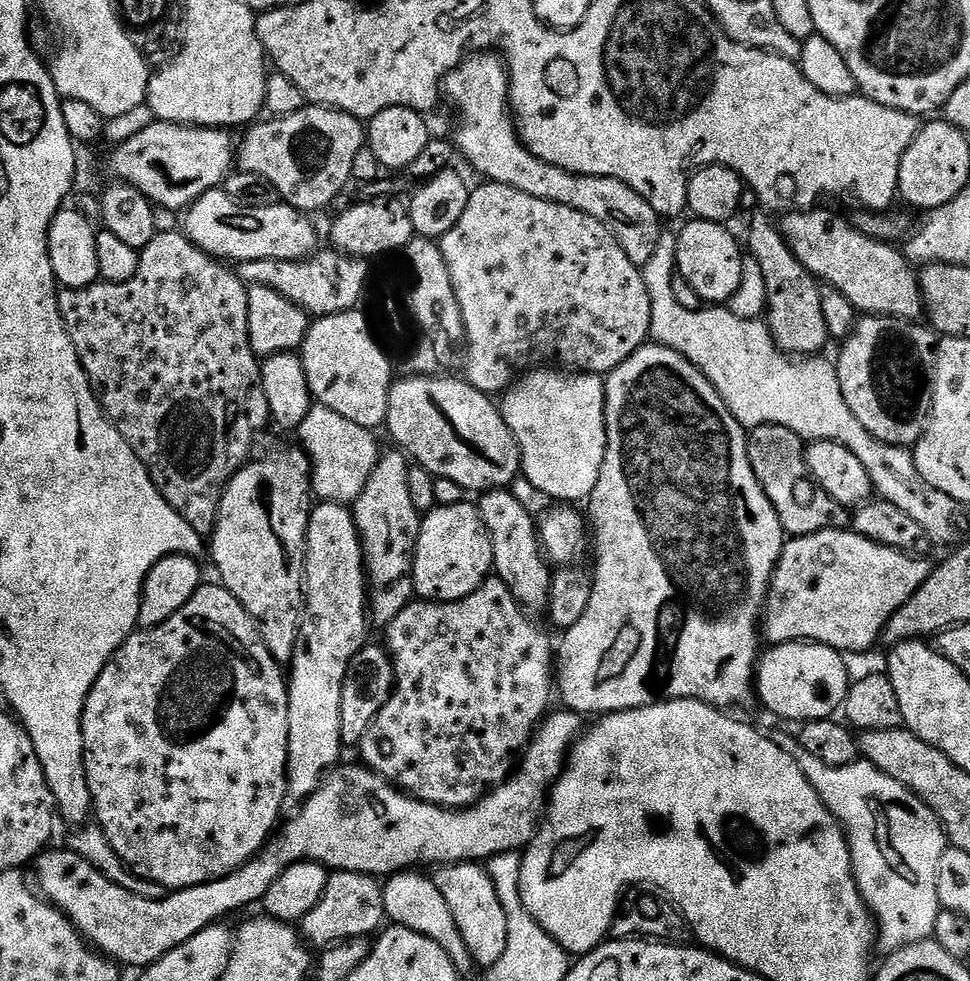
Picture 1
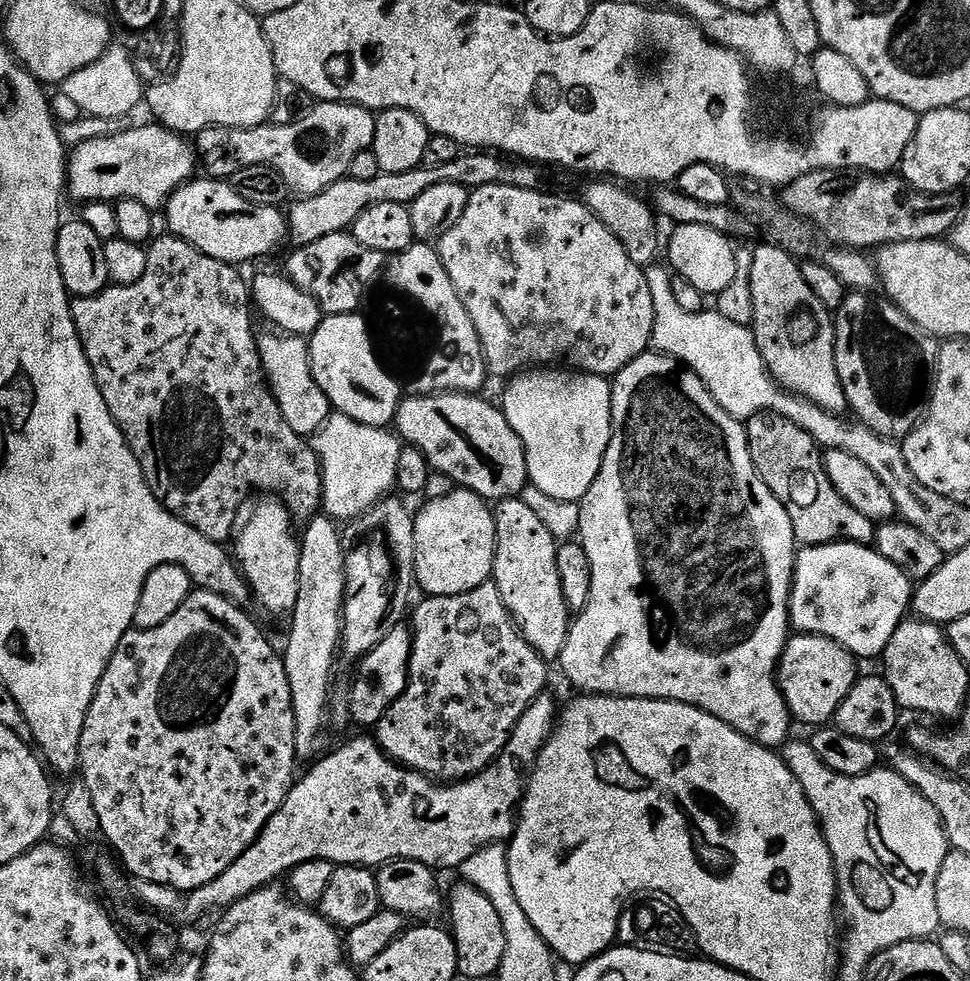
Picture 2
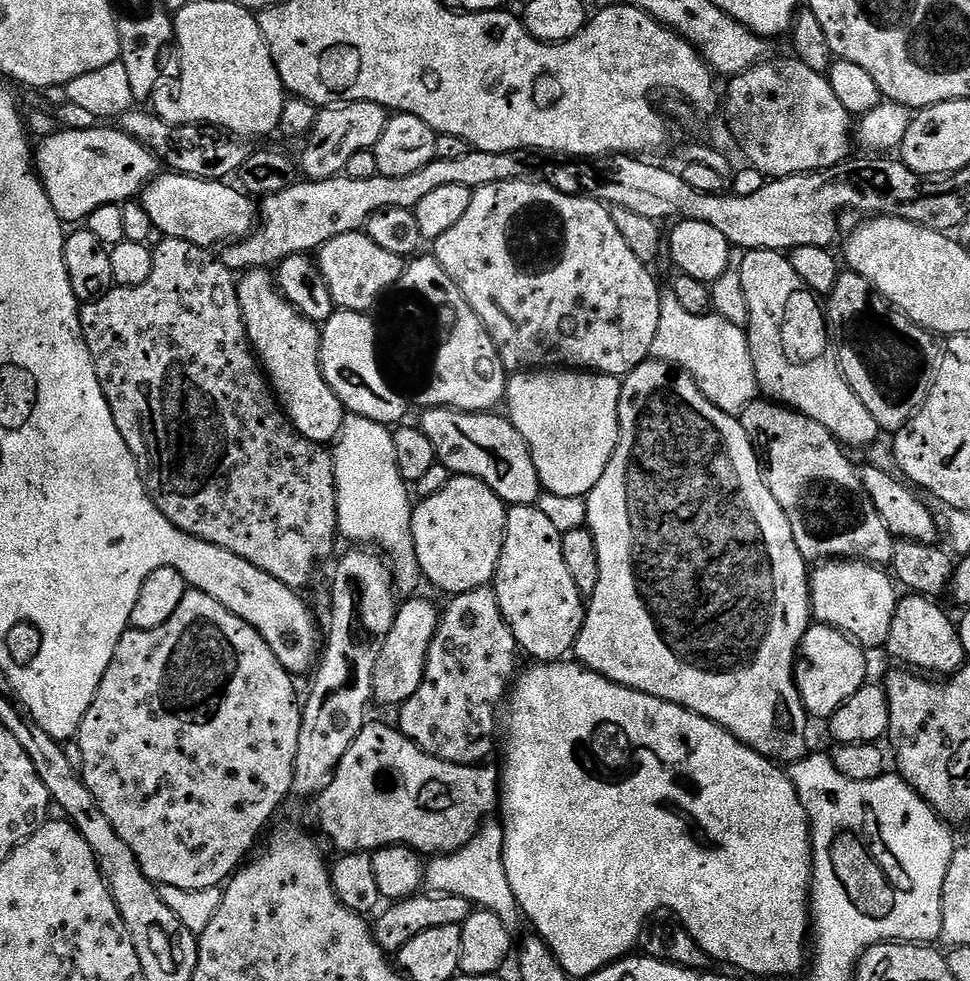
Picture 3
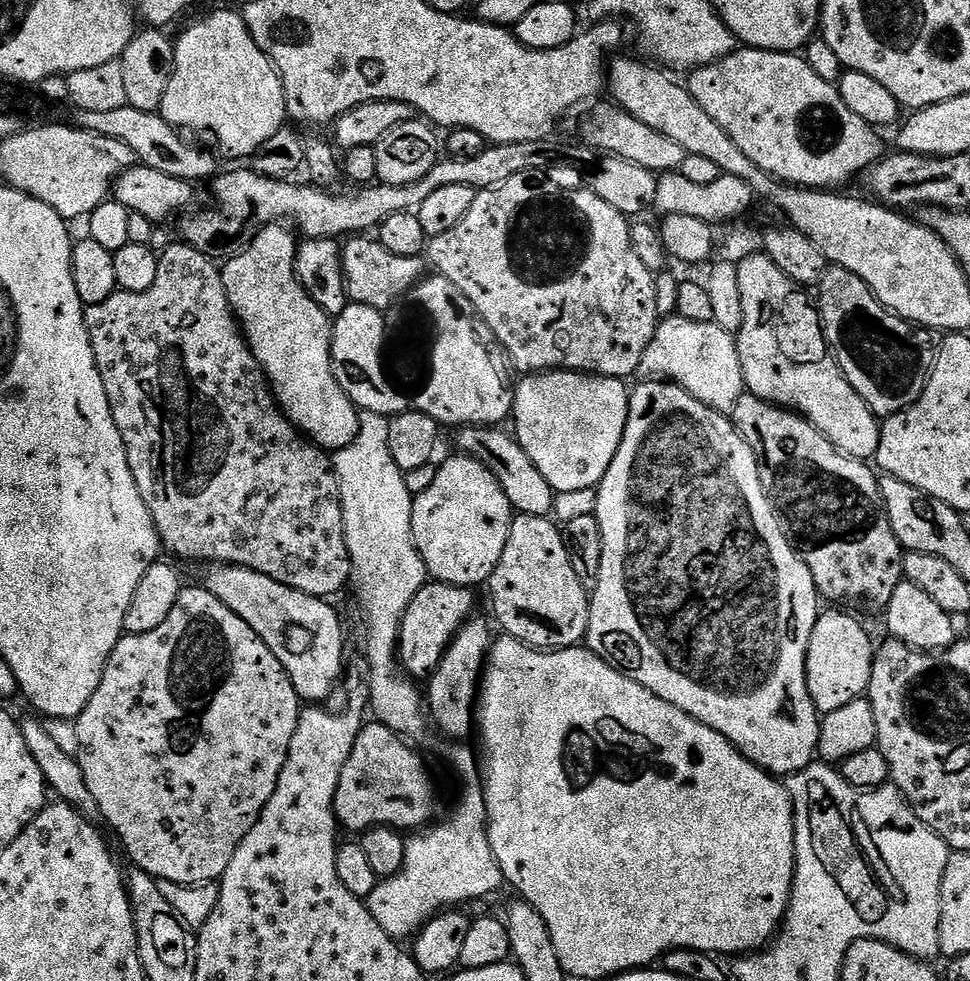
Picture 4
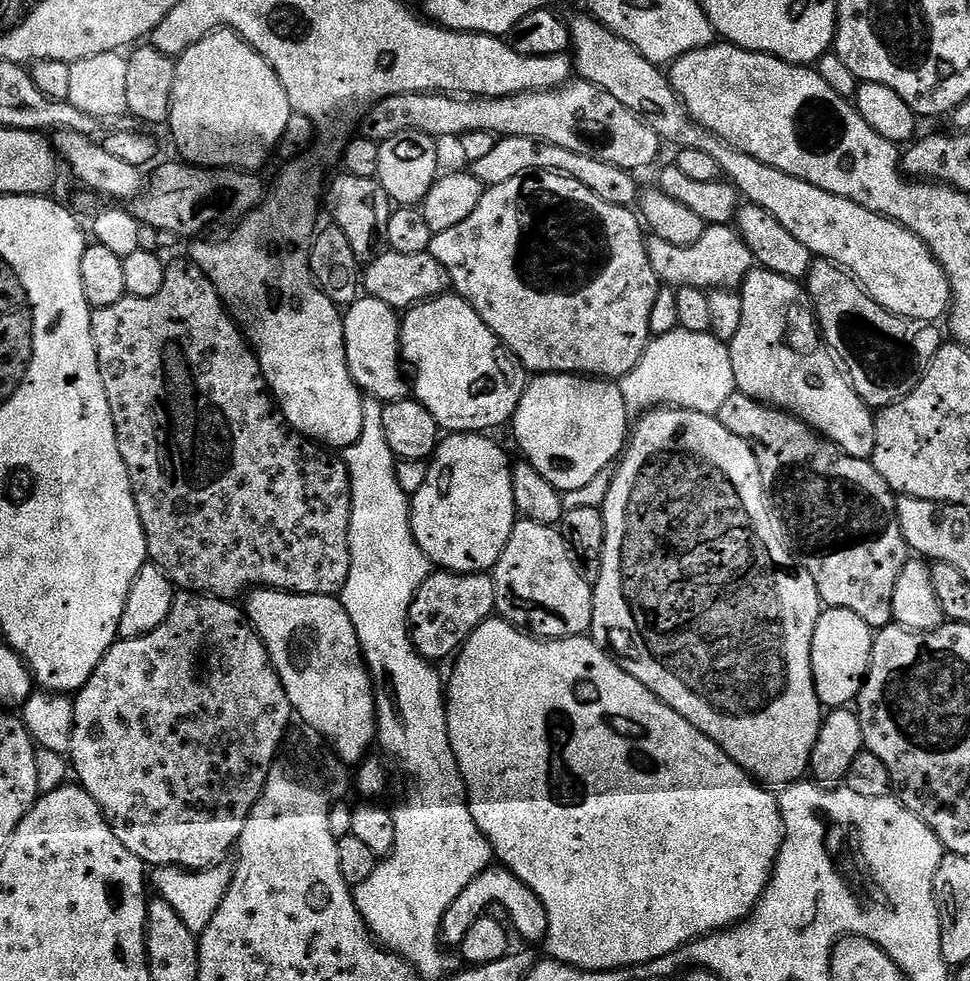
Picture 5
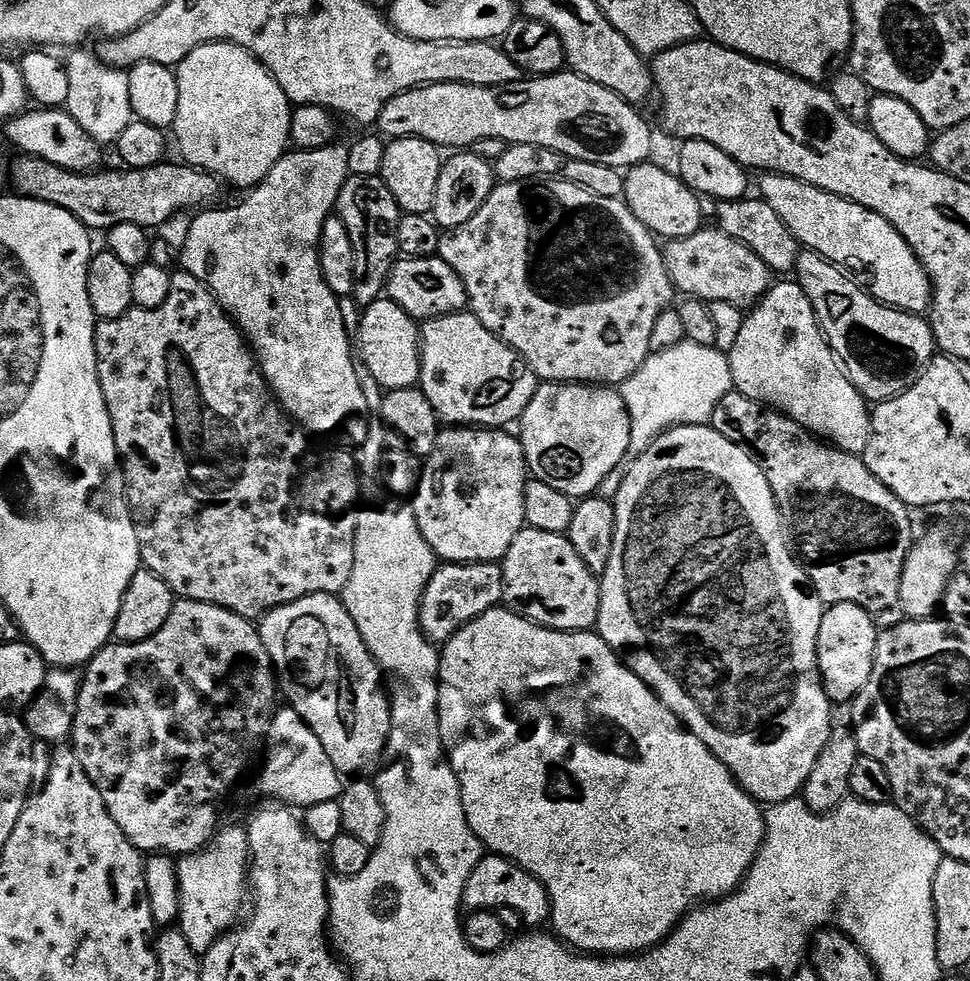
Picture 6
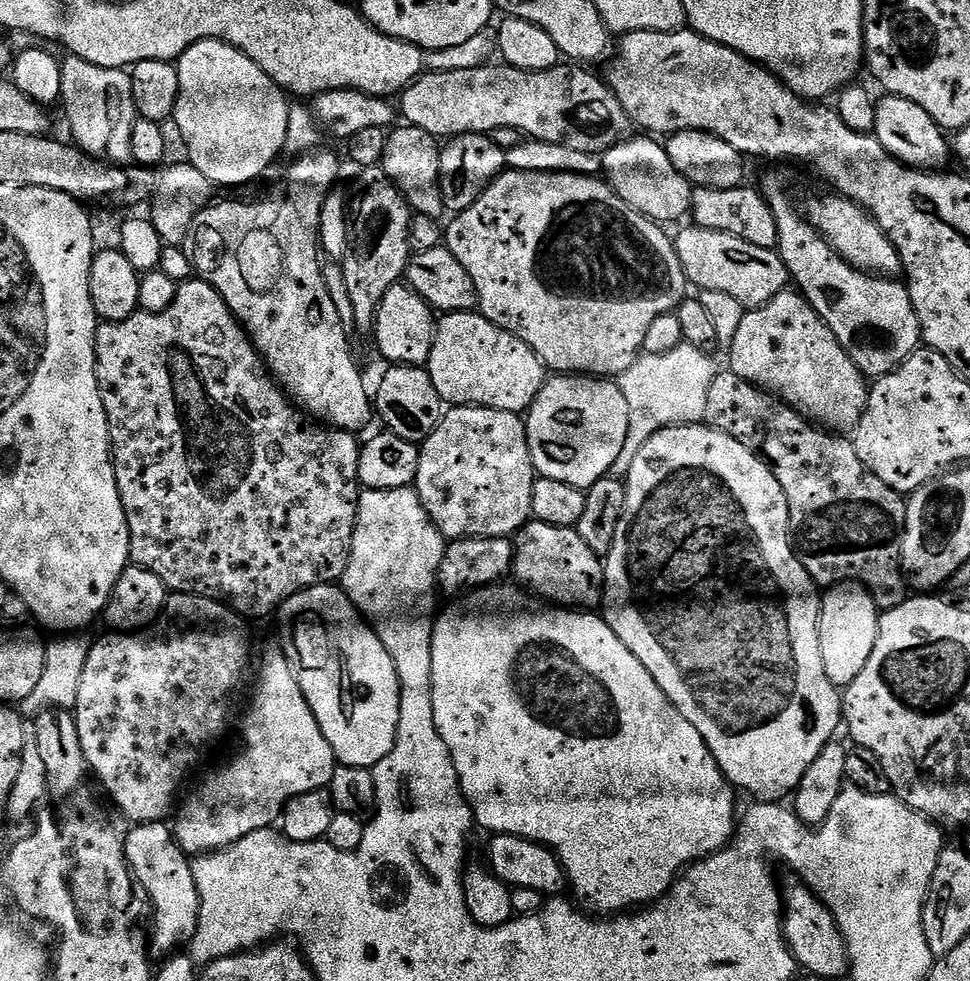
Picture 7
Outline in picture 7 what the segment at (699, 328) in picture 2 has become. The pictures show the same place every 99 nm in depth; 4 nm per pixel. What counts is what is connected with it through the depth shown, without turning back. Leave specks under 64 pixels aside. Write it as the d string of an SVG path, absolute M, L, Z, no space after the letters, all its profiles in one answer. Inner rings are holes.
M681 343L680 347L673 353L669 353L665 358L657 359L643 366L637 367L623 381L622 387L626 406L630 410L630 422L632 423L632 432L640 439L640 442L647 441L664 431L665 428L675 428L677 426L696 426L701 423L700 420L709 415L710 397L714 391L716 380L716 364L712 361L713 357L707 352L699 352L694 346Z

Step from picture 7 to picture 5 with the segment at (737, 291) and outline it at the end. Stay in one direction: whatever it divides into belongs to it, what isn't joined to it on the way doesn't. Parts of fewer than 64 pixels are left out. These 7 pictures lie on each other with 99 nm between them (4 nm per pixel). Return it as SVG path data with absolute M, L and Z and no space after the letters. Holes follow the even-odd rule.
M714 224L705 227L702 238L690 246L674 246L661 236L649 235L648 257L650 266L654 266L654 274L668 286L685 288L694 286L711 290L714 288L726 288L736 290L744 283L744 277L754 267L754 257L751 250L740 237L735 227L727 224Z

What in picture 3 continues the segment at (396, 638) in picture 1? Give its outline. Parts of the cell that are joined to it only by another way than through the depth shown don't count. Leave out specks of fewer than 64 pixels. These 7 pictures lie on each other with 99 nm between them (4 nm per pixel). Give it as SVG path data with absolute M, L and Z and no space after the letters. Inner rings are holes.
M495 587L475 588L453 595L449 600L452 601L448 605L443 605L434 642L430 642L422 686L414 690L405 704L399 705L398 727L403 736L426 750L426 754L455 764L479 765L487 761L484 759L496 744L496 707L504 695L509 695L510 685L517 675L518 649L510 626L506 626L506 618L502 618Z

